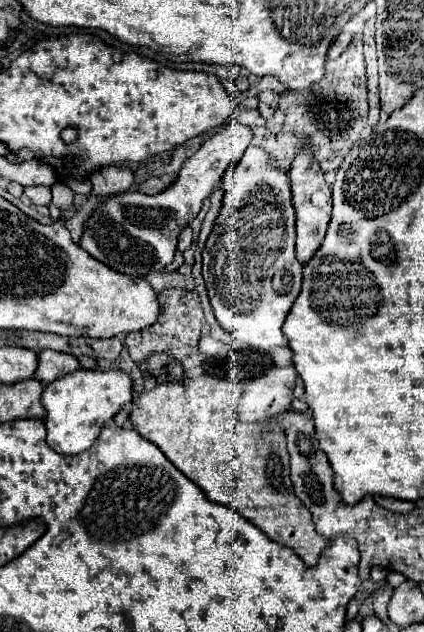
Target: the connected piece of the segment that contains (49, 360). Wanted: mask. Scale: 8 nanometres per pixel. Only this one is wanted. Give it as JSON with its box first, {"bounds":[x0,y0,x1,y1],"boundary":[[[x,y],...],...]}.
{"bounds":[34,350,80,384],"boundary":[[[42,350],[42,352],[38,352],[38,368],[36,368],[34,378],[38,378],[44,384],[50,384],[50,382],[54,382],[54,380],[78,370],[78,368],[80,368],[80,364],[74,356]]]}

